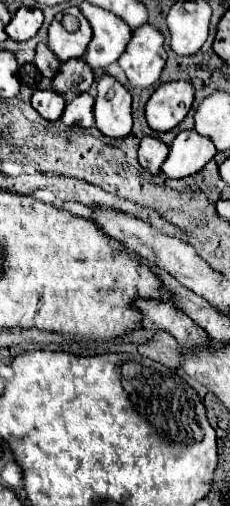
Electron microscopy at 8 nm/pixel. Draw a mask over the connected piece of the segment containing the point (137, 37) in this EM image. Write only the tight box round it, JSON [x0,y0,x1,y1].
[118,23,166,87]

